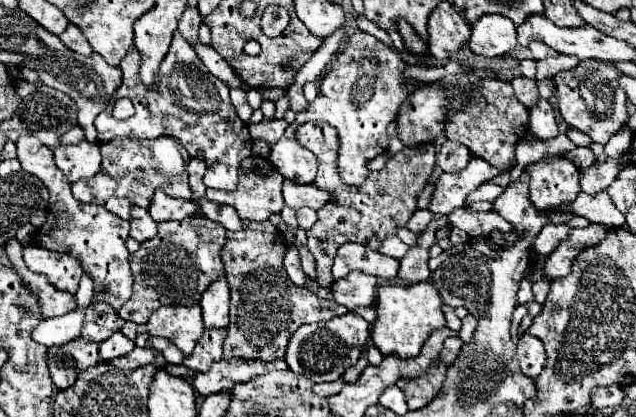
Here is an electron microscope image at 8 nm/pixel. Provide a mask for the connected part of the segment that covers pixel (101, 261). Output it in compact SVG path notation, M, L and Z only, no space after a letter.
M20 136L16 142L18 148L18 160L22 164L22 170L38 176L48 192L50 192L50 202L48 202L48 218L42 228L38 228L34 244L58 252L66 252L74 258L80 260L80 264L86 268L86 272L92 276L94 286L96 286L96 300L106 300L112 304L116 310L132 296L132 272L128 264L128 250L126 250L126 238L130 232L130 222L114 216L108 212L104 206L98 204L84 204L78 202L72 192L66 176L58 170L54 164L52 150L42 146L38 138L34 136Z

